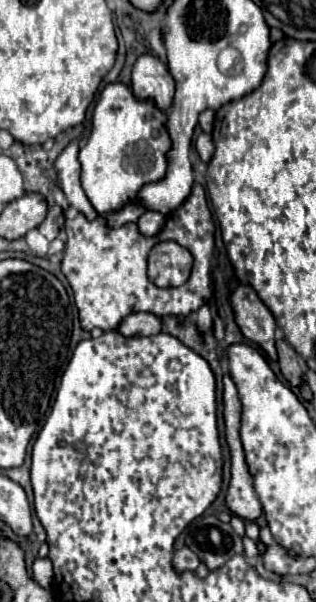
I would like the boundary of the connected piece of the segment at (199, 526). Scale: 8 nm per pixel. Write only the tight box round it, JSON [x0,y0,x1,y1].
[186,516,244,570]

